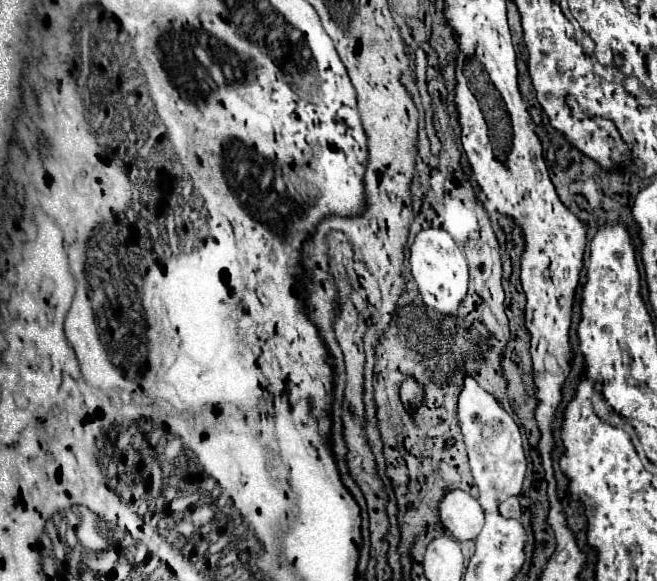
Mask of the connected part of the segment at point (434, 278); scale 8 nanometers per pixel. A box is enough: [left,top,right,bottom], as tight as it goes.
[409,229,469,315]

